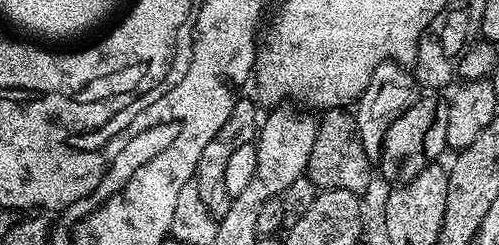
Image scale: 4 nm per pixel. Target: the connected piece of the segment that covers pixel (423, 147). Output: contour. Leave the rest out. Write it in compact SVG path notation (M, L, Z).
M428 94L419 97L400 118L396 120L388 128L388 133L385 135L384 146L378 159L378 166L383 176L390 182L390 184L403 184L410 181L420 171L427 167L427 165L435 163L442 152L445 153L447 142L447 114L449 107L444 100L440 100L439 95Z

